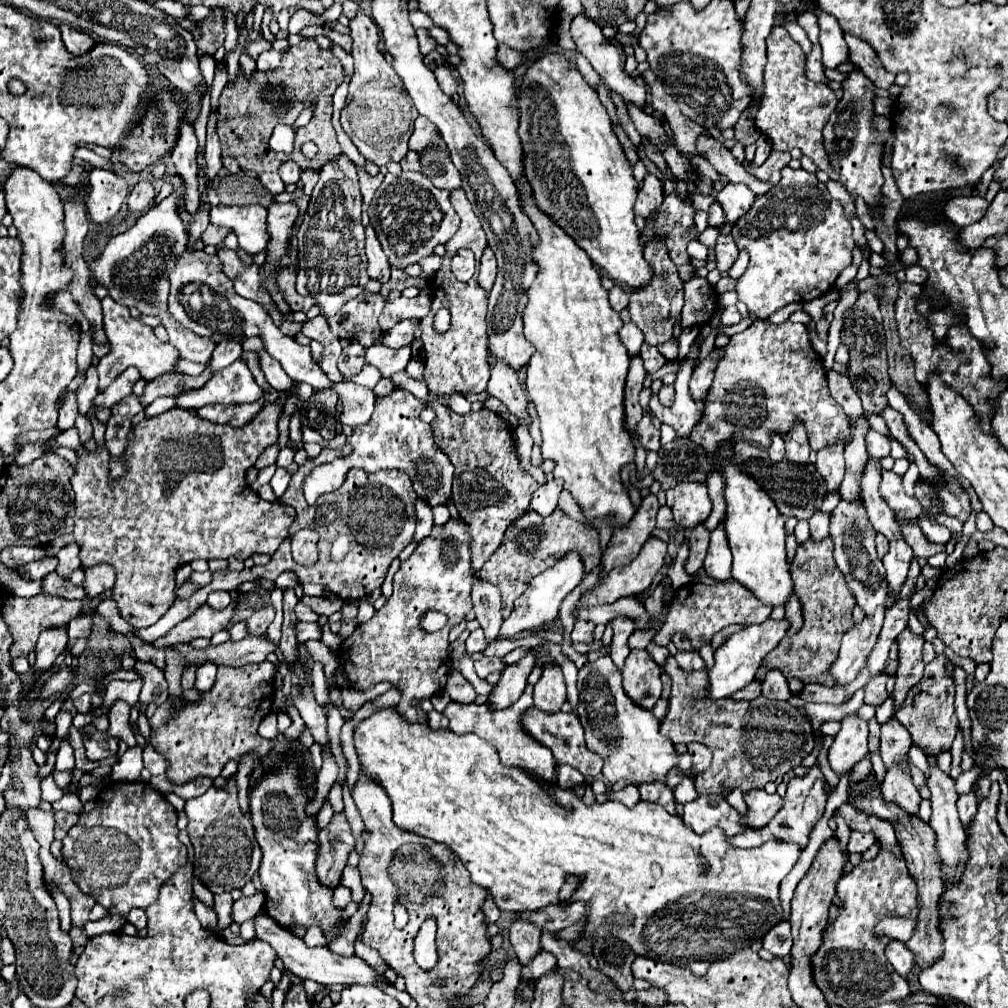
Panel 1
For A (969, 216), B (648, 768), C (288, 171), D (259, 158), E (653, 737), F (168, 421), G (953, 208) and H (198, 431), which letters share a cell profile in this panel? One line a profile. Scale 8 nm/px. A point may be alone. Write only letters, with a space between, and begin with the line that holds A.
A G
B E
C
D
F H

